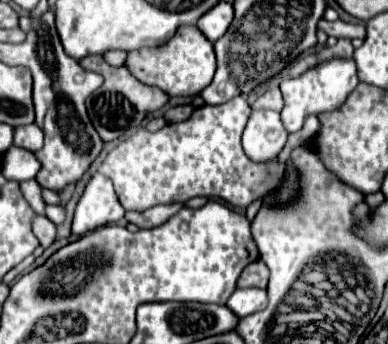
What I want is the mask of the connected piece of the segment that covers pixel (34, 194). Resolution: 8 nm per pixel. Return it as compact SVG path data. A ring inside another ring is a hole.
M36 179L24 181L24 183L20 183L20 189L22 189L22 193L24 193L24 199L30 203L30 207L32 207L38 215L46 217L46 213L44 213L46 203L44 203L44 199L42 199L42 187L38 185L38 181L36 181Z

